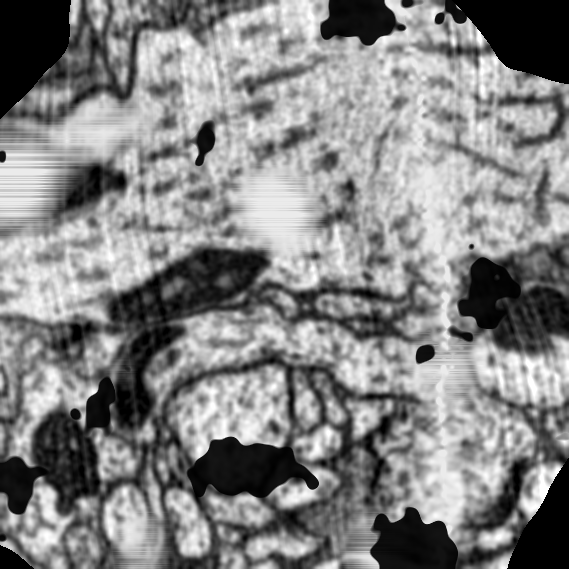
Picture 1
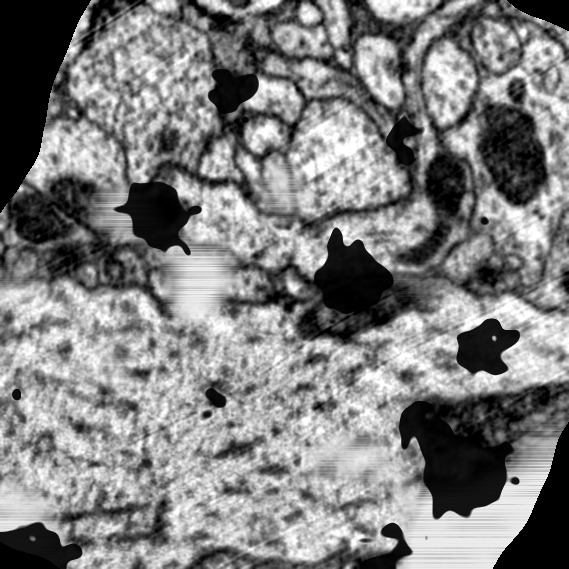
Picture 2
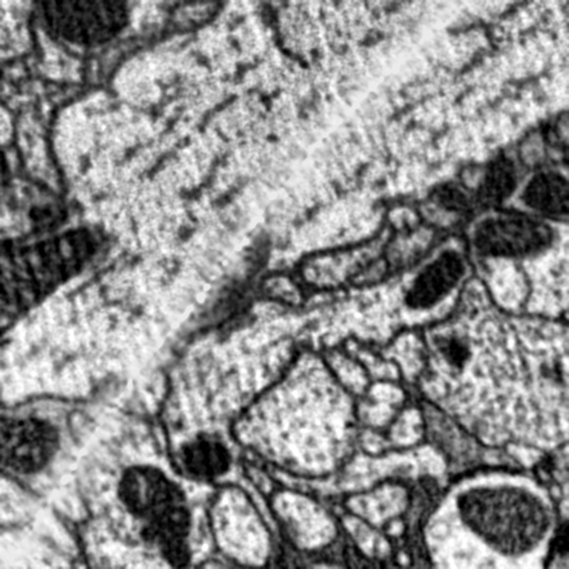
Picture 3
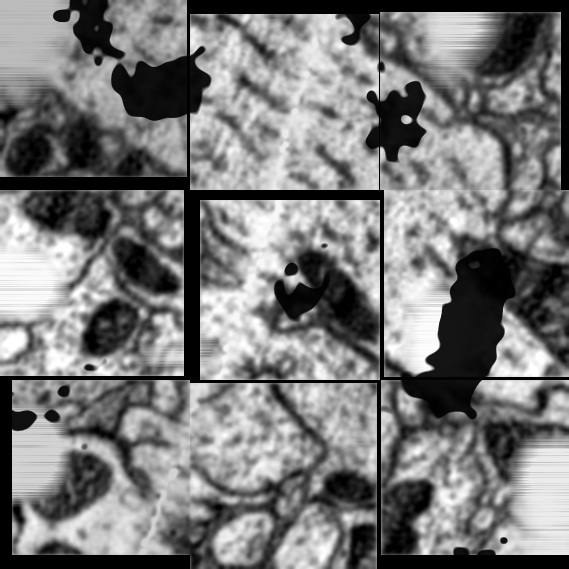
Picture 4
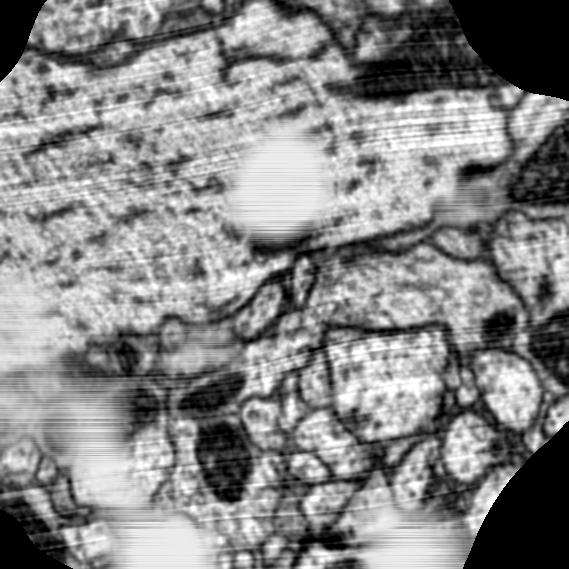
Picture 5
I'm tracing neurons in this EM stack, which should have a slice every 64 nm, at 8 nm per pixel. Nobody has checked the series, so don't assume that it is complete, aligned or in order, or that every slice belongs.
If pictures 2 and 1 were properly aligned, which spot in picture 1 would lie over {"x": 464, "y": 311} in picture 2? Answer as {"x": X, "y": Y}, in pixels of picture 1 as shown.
{"x": 95, "y": 296}

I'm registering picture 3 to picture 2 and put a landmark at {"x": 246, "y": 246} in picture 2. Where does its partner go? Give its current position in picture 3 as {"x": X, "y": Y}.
{"x": 346, "y": 301}

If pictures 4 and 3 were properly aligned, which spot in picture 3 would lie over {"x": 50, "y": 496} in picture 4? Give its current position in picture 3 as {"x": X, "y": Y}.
{"x": 517, "y": 534}

